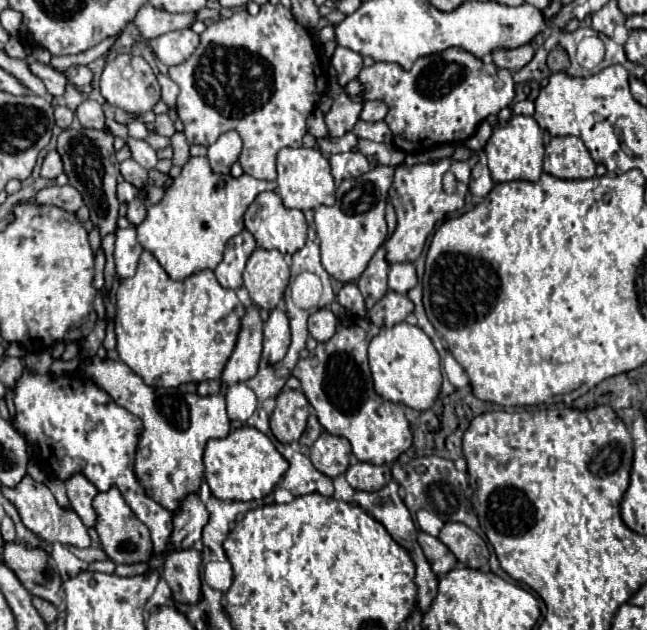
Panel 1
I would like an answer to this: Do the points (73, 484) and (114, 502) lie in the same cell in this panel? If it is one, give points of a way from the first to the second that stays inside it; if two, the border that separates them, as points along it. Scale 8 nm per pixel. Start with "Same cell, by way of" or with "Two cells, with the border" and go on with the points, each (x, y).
Two cells, with the border (94, 528), (96, 524), (96, 512), (92, 507), (92, 499), (94, 499), (94, 497), (96, 497), (96, 495), (99, 492)

